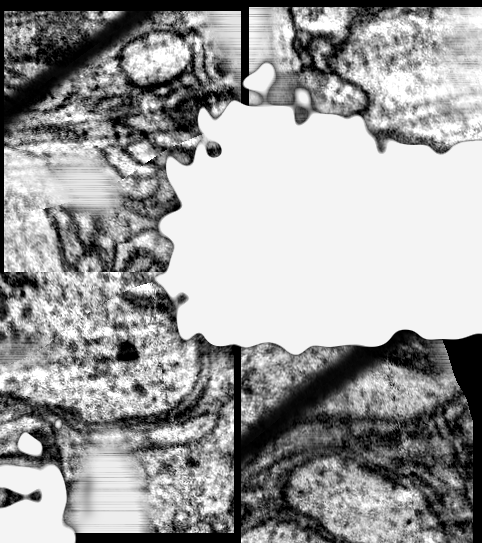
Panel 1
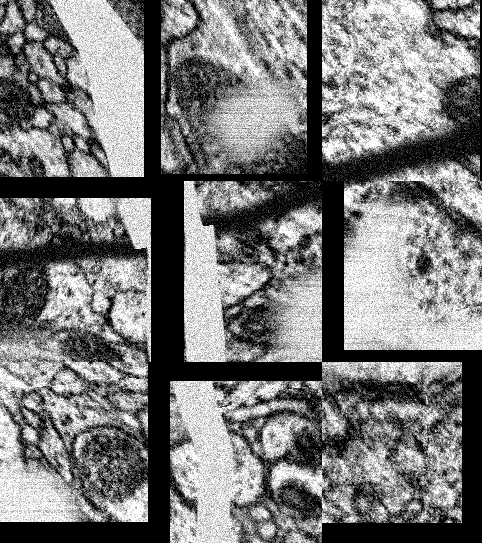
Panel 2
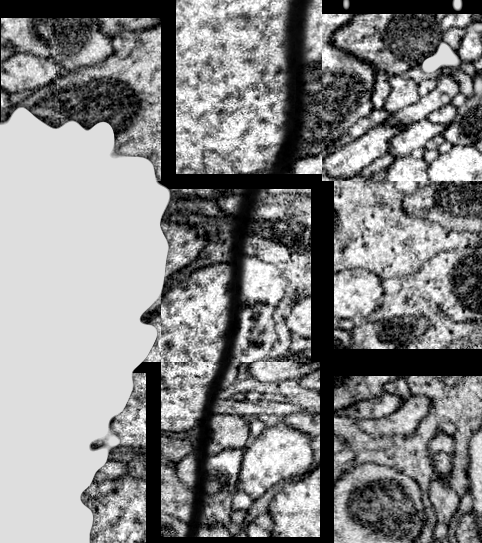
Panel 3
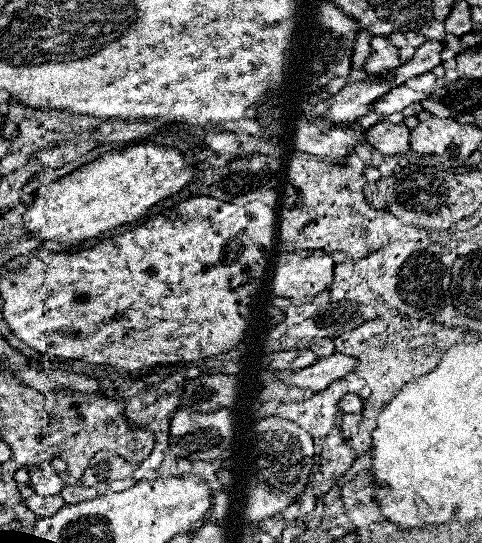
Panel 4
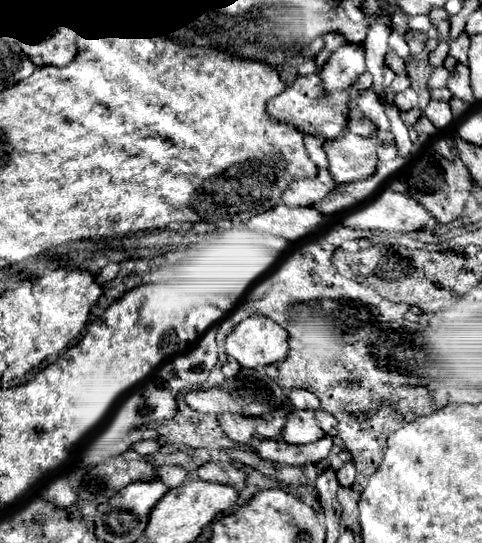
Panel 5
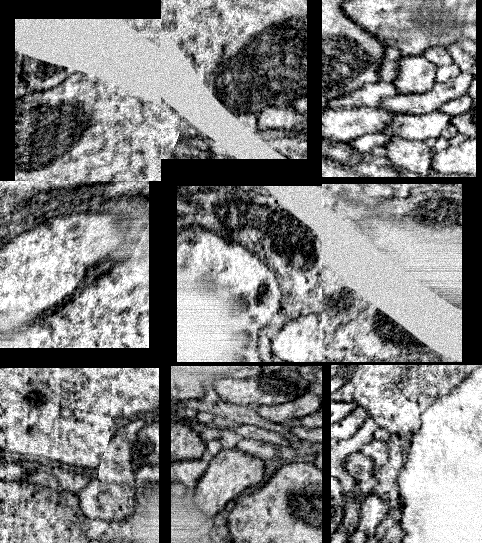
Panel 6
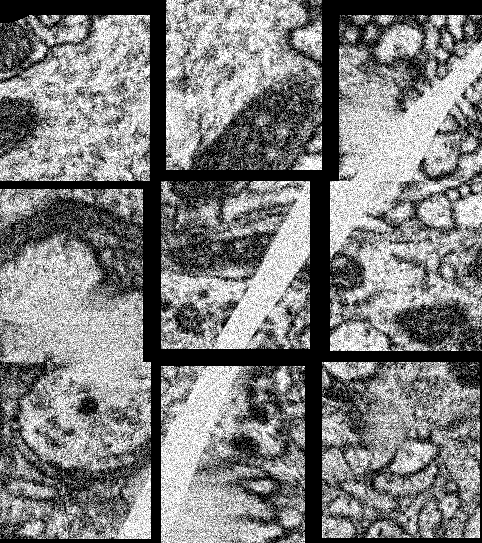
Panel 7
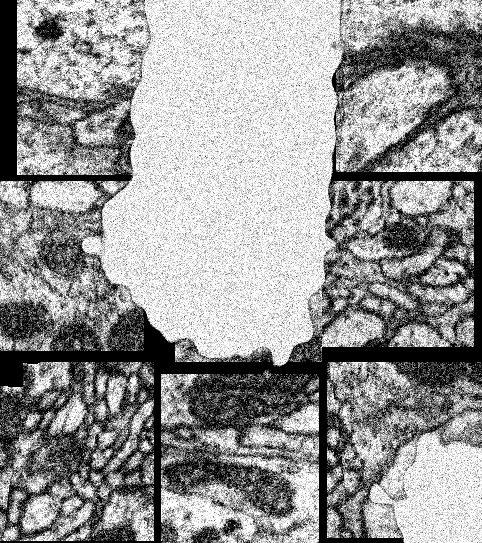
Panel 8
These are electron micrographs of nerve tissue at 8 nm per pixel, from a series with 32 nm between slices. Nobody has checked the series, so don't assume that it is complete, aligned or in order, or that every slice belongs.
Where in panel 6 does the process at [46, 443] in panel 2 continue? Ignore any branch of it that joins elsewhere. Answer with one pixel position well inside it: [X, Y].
[374, 509]

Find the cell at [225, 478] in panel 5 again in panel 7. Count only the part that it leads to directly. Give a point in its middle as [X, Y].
[351, 508]

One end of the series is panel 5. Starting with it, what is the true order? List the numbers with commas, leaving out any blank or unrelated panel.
5, 7, 8, 6, 1, 3, 4, 2

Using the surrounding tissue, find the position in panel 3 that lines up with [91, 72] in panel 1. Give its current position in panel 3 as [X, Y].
[409, 286]

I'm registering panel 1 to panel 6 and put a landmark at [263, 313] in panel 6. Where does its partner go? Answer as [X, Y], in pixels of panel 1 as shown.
[196, 21]

